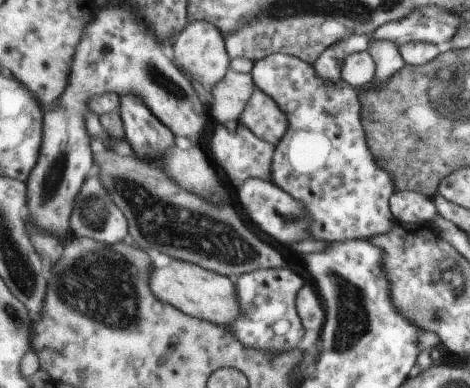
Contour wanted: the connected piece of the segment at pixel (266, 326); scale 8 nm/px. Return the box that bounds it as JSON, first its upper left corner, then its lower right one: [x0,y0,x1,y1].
[226,266,305,353]

